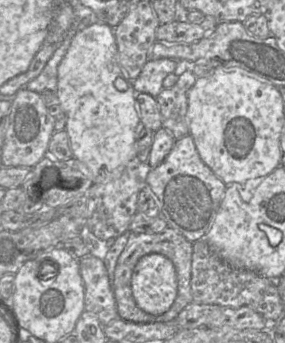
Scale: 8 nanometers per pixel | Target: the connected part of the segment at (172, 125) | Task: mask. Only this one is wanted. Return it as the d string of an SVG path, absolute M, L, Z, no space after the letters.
M177 60L175 75L178 80L171 88L163 88L156 96L161 113L162 127L166 129L175 140L189 134L187 122L187 99L191 87L197 77L191 70L191 64L186 60Z

